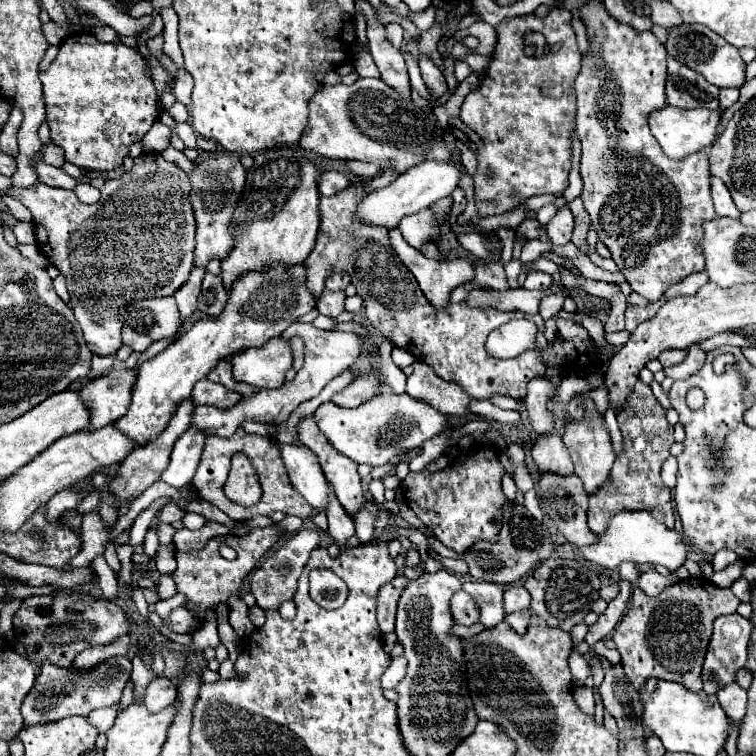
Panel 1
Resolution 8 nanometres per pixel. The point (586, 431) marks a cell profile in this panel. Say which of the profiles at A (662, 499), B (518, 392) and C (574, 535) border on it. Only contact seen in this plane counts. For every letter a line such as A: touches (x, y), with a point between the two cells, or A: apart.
A: touches (606, 479)
B: apart
C: touches (581, 481)

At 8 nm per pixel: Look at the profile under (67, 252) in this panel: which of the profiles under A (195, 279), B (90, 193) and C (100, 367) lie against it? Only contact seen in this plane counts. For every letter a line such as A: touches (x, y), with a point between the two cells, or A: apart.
A: touches (185, 282)
B: touches (85, 202)
C: touches (104, 356)

